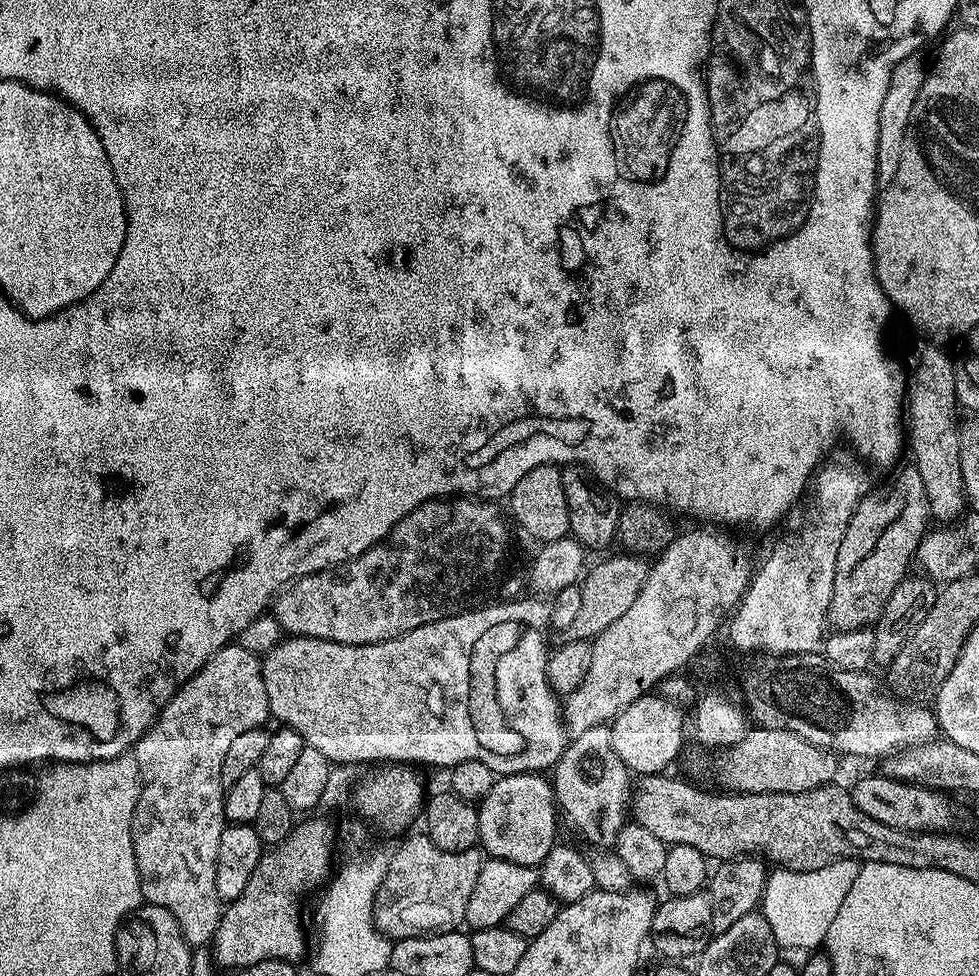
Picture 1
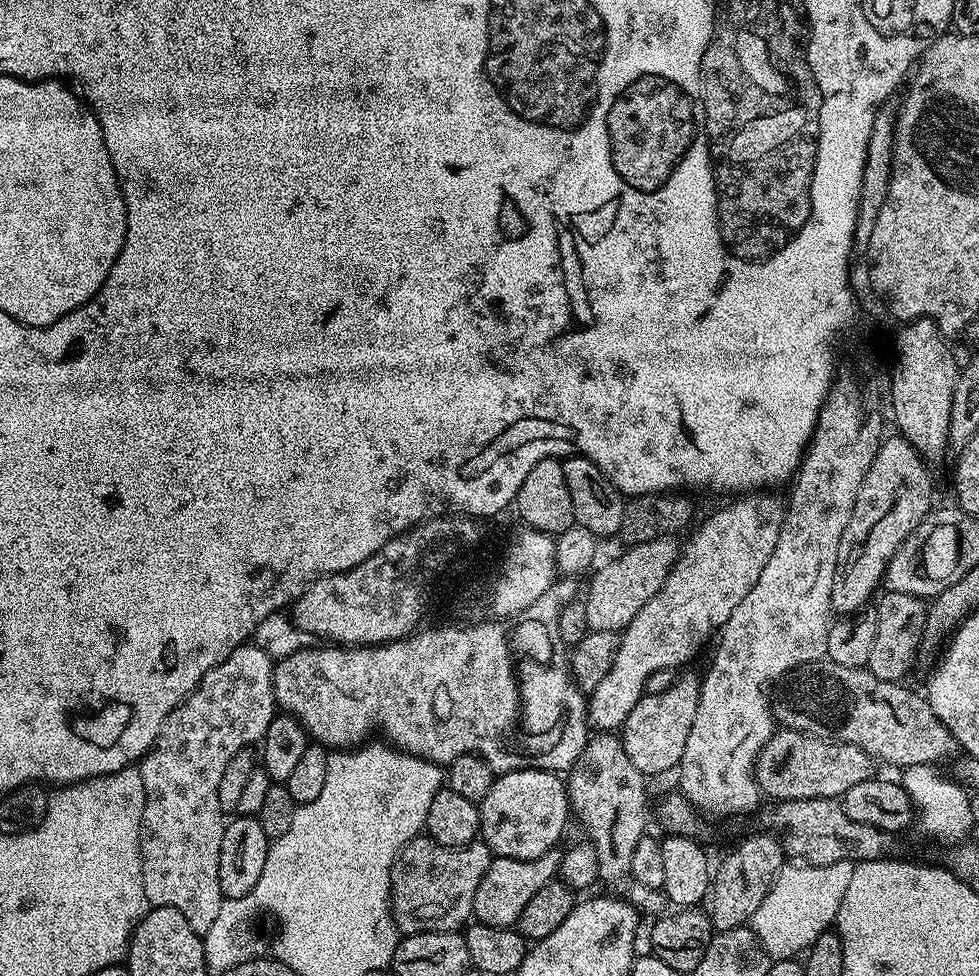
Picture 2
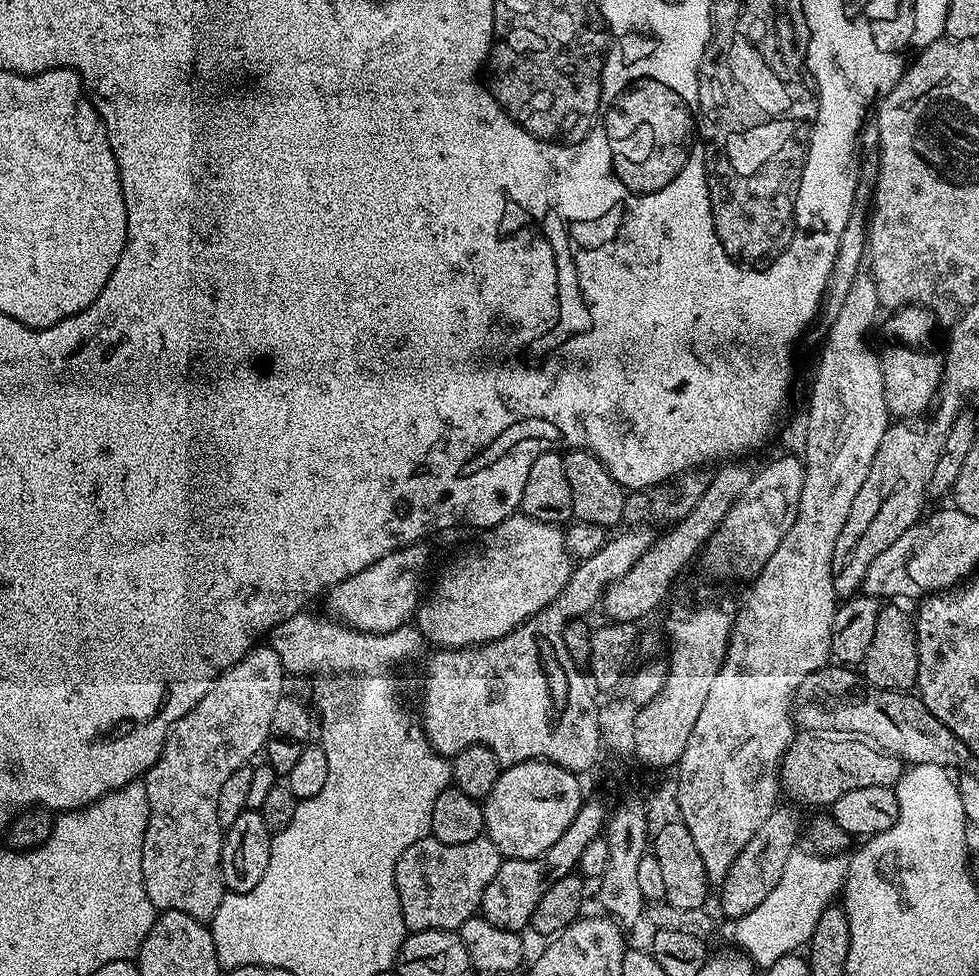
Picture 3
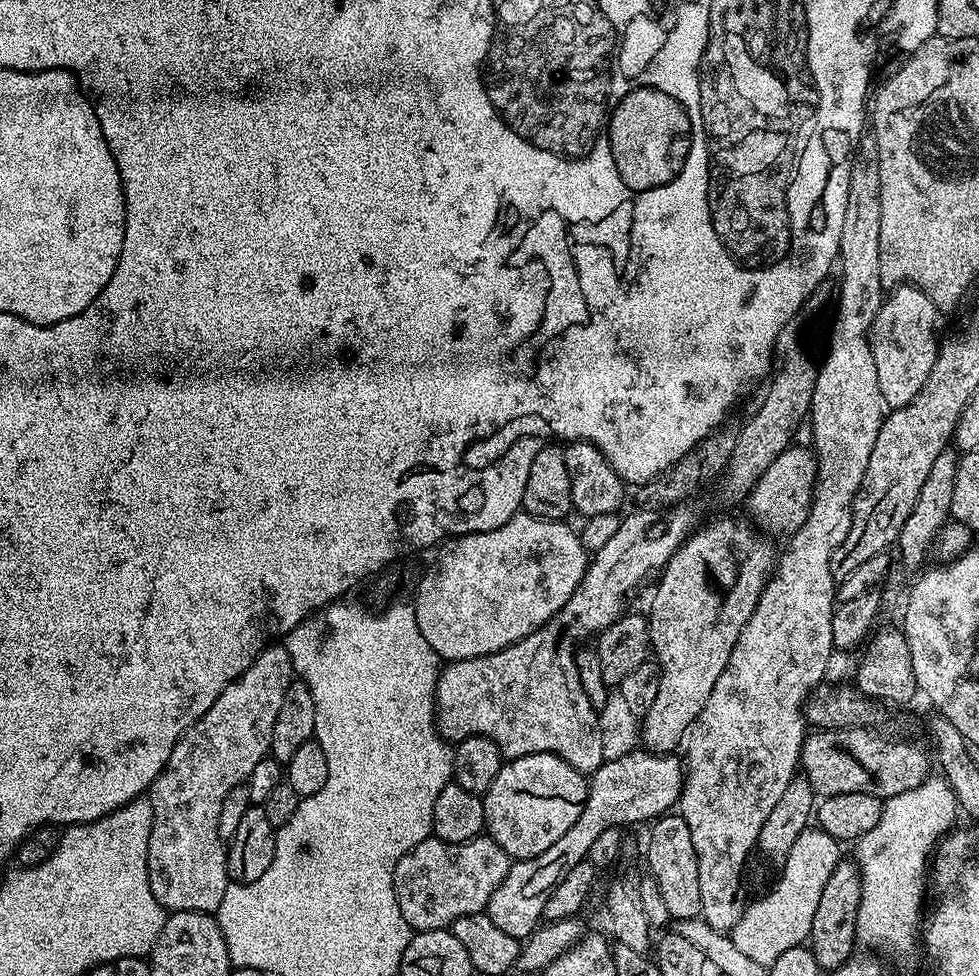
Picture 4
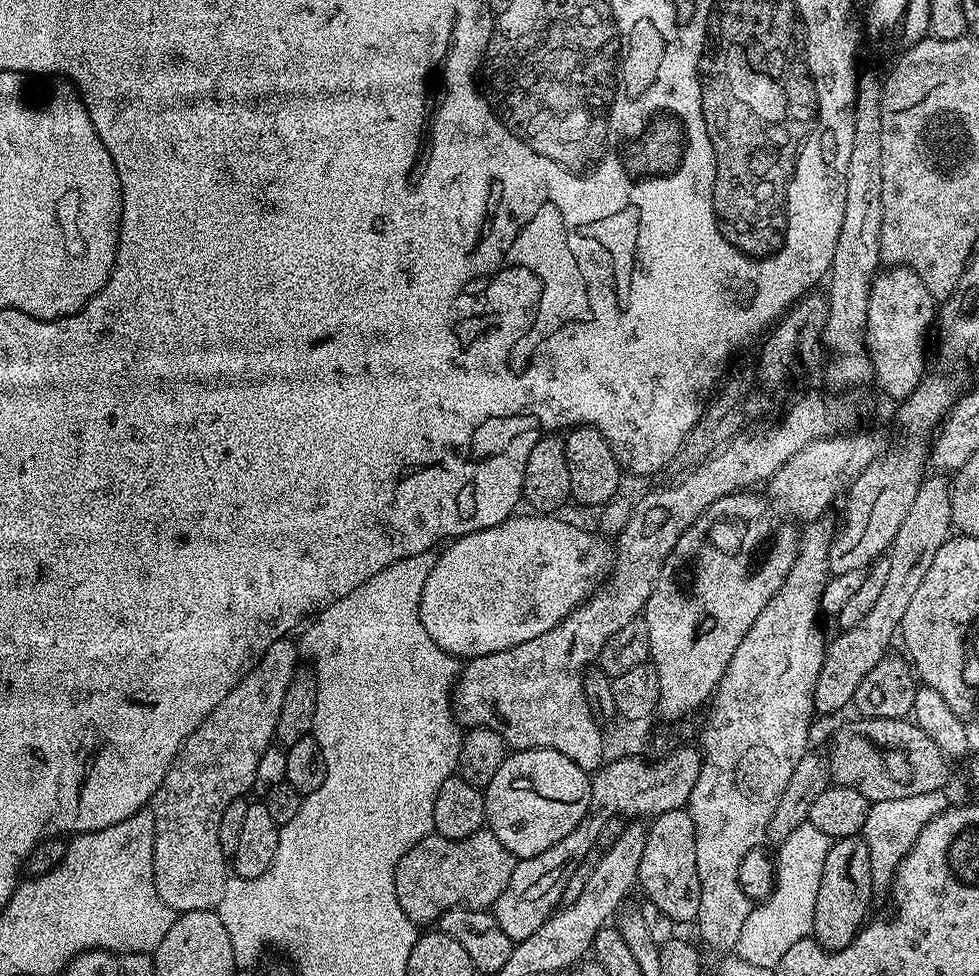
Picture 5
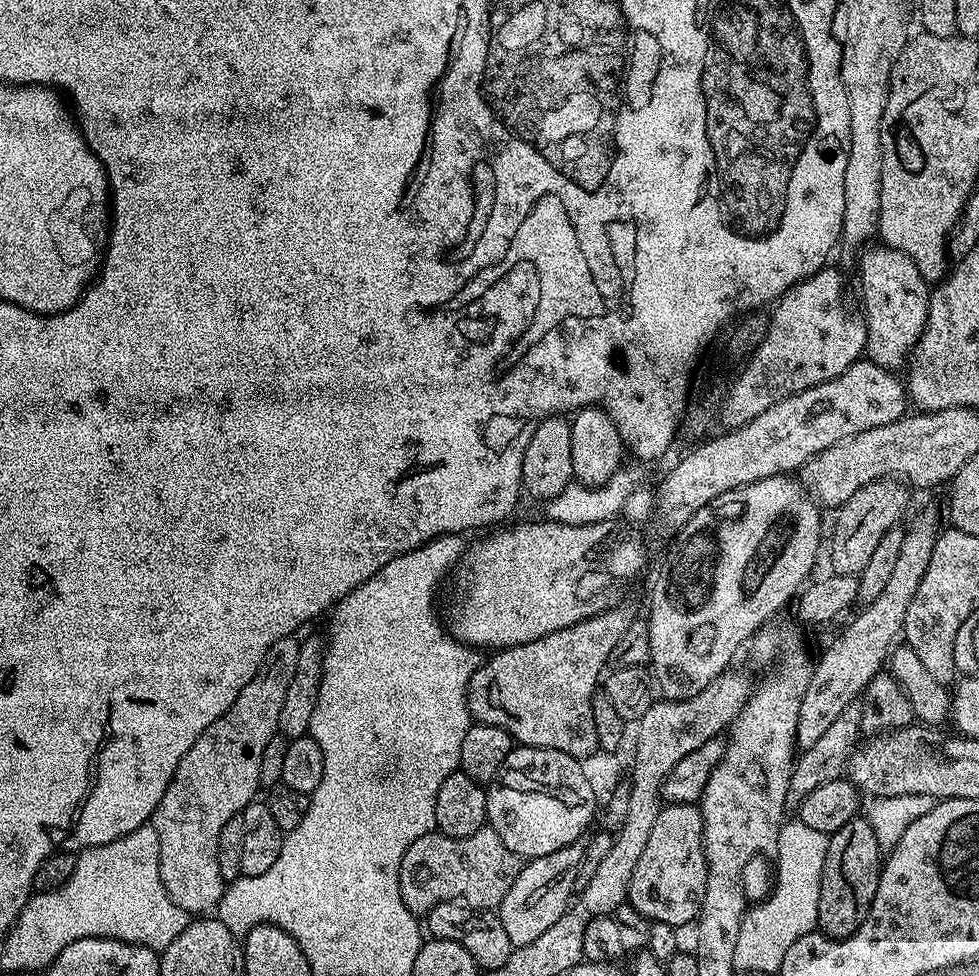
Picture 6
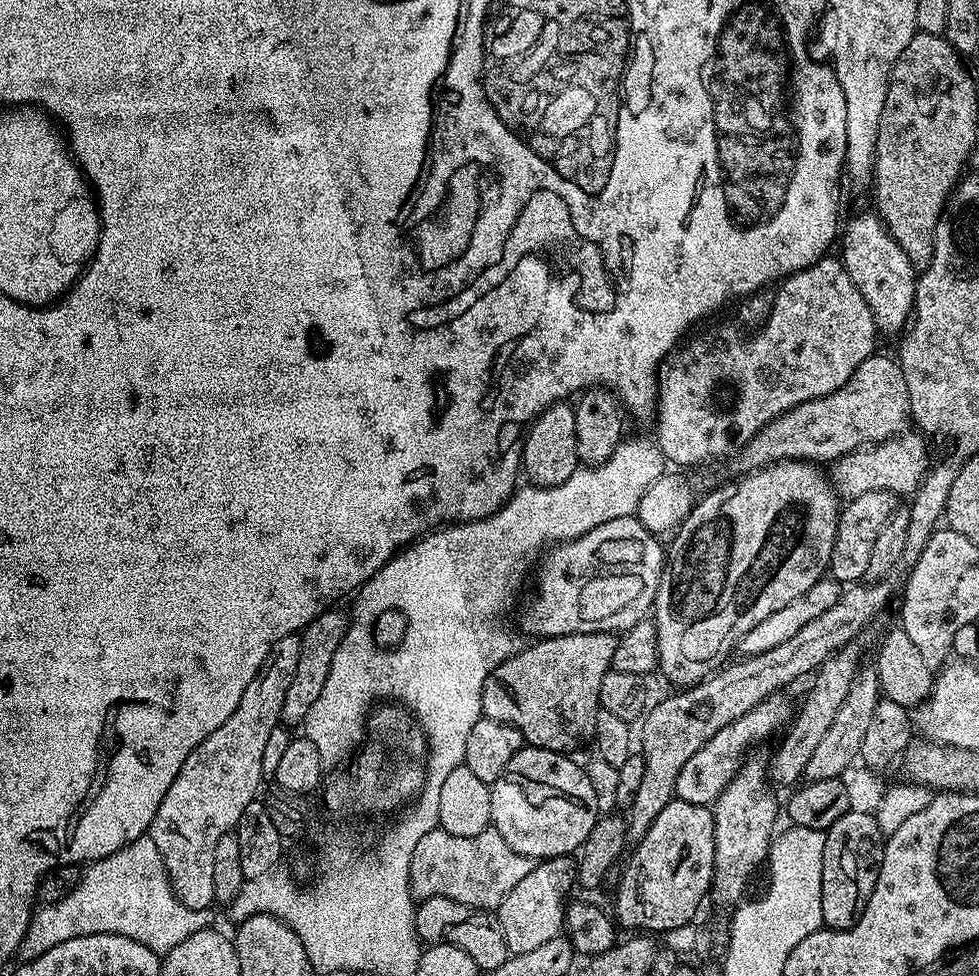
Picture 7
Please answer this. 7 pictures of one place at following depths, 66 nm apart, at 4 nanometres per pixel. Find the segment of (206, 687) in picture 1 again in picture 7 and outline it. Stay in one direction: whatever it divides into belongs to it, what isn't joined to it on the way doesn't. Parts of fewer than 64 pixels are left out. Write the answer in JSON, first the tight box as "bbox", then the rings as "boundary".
{"bbox":[150,636,300,909],"boundary":[[[287,636],[274,642],[272,653],[264,659],[258,674],[246,686],[238,710],[201,742],[182,762],[178,778],[170,782],[158,814],[150,829],[152,841],[162,854],[168,880],[176,896],[191,908],[211,909],[214,904],[214,849],[218,838],[233,831],[239,824],[246,806],[257,799],[260,780],[265,779],[262,770],[262,750],[270,739],[270,730],[281,723],[282,702],[286,702],[286,690],[298,670],[300,636]]]}

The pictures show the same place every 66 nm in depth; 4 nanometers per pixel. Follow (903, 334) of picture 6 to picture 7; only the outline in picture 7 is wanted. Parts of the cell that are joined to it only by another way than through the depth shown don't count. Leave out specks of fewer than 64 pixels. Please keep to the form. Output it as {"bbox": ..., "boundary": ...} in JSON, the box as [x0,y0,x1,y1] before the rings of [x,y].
{"bbox":[842,211,918,333],"boundary":[[[875,211],[864,212],[847,224],[848,221],[842,228],[844,268],[850,274],[854,286],[858,286],[862,298],[866,298],[877,329],[881,333],[903,333],[911,321],[912,308],[916,305],[918,269],[912,265],[910,258],[906,258],[902,246],[898,246],[898,242],[888,233],[888,227]]]}

